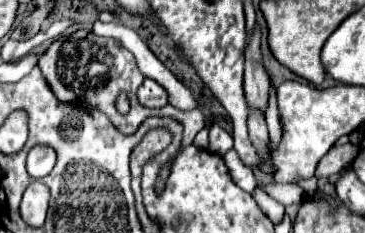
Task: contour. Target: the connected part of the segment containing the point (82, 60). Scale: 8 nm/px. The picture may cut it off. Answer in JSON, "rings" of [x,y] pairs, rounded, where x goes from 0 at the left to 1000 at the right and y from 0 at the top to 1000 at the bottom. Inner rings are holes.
{"rings":[[[211,129],[189,155],[173,155],[162,172],[151,172],[123,232],[107,258],[107,300],[118,309],[118,335],[129,343],[134,378],[145,386],[151,421],[173,446],[200,446],[200,455],[222,455],[222,464],[244,464],[244,472],[277,472],[282,489],[293,489],[293,506],[315,532],[315,549],[332,575],[370,575],[375,549],[386,541],[386,524],[408,498],[463,498],[474,515],[490,515],[490,532],[507,541],[507,609],[501,627],[529,618],[534,575],[562,541],[562,506],[551,472],[523,472],[523,481],[496,481],[496,472],[468,472],[468,455],[441,464],[441,472],[414,472],[397,464],[375,438],[375,378],[386,369],[386,352],[397,343],[397,326],[381,309],[370,249],[353,215],[332,206],[332,189],[299,189],[299,172],[288,163],[266,163],[249,137],[233,129]],[[342,395],[359,446],[359,472],[337,498],[321,481],[315,464],[315,429],[321,412]]]}

